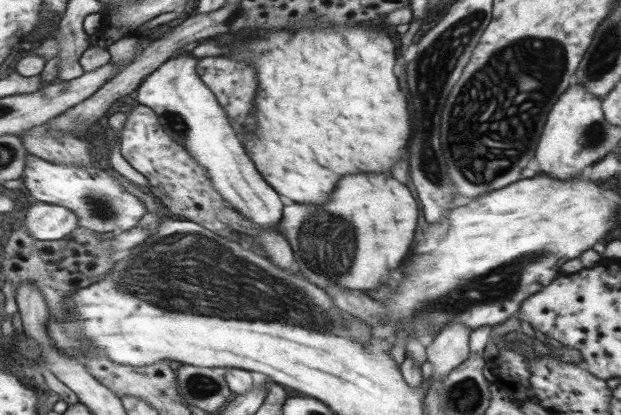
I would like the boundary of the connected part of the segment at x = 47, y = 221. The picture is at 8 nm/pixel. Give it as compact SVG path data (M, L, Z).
M37 200L27 211L23 227L39 240L63 240L81 228L78 213L63 205Z

